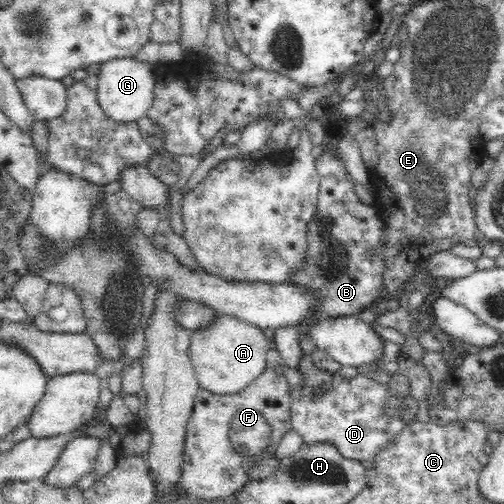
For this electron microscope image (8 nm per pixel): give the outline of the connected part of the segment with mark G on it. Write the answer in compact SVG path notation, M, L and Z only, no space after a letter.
M131 56L102 63L97 74L98 105L116 122L134 122L152 106L154 94L153 64L138 62Z

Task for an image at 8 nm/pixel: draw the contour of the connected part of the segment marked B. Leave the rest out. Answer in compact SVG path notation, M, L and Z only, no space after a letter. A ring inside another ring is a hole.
M323 148L322 154L315 158L315 169L319 191L315 213L306 227L307 247L301 263L287 274L285 280L293 288L301 288L310 293L314 306L304 322L300 322L298 326L276 329L276 335L272 339L282 357L282 364L293 369L302 356L302 336L309 337L309 331L327 318L357 316L370 308L382 291L381 268L384 264L381 264L379 258L375 258L375 252L381 247L379 238L383 228L375 216L375 208L372 204L366 205L360 201L353 179L333 150Z

